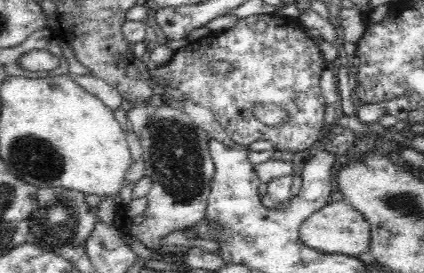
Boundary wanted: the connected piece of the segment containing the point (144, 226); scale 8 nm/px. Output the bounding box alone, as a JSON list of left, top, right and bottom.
[126,104,215,251]

